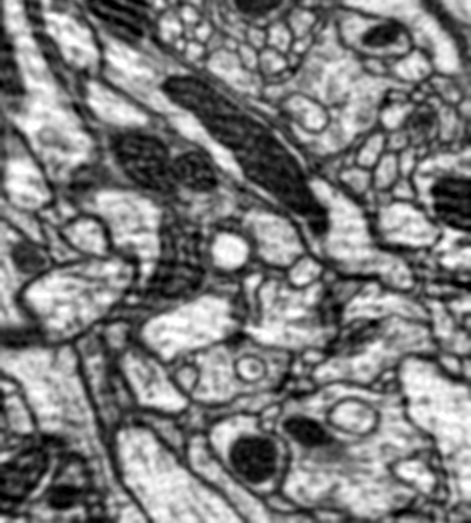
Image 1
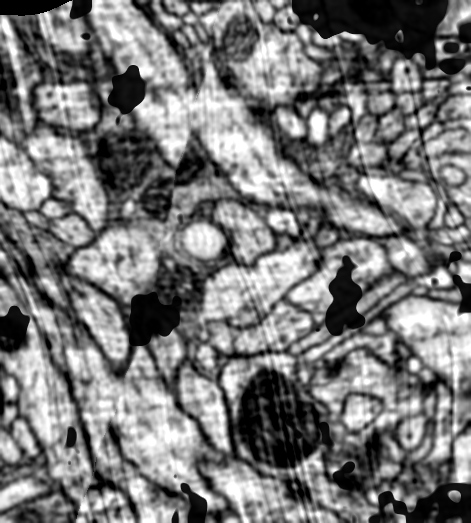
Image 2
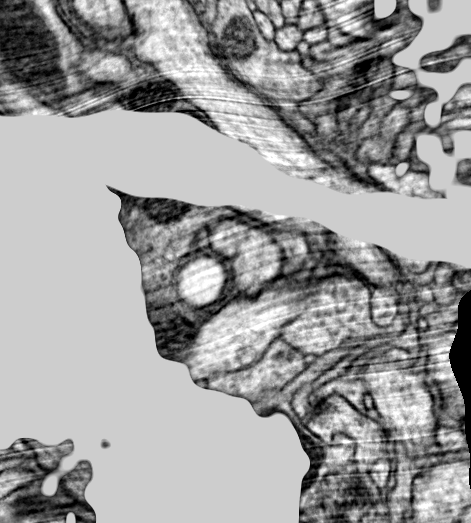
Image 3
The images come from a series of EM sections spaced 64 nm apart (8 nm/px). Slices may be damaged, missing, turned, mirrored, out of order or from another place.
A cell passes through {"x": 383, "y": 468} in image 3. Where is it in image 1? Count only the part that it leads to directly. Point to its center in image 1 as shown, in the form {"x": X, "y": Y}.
{"x": 414, "y": 471}

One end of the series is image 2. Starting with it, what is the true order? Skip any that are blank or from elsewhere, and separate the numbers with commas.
2, 3, 1

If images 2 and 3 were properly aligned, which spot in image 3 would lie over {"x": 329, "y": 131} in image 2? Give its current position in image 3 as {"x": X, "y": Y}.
{"x": 338, "y": 128}

